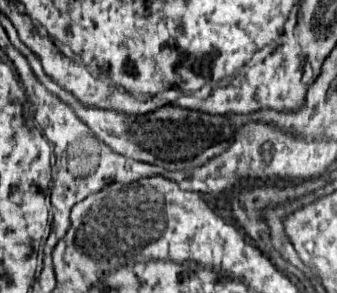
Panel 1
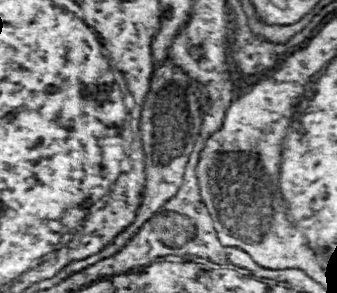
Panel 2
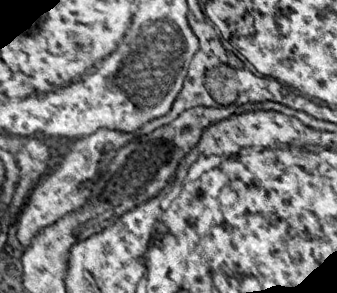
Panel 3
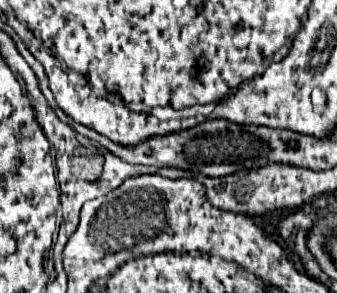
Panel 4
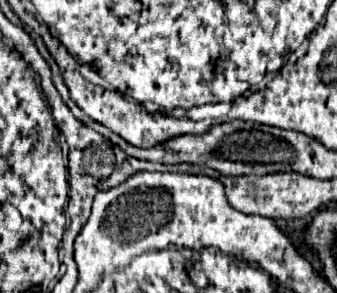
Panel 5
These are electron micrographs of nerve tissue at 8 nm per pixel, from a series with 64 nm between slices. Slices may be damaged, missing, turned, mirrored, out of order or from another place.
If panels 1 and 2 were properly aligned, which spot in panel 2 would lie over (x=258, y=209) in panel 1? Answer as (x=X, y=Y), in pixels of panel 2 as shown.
(x=245, y=58)

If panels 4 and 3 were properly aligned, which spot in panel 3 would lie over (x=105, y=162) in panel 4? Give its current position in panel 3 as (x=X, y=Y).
(x=208, y=95)

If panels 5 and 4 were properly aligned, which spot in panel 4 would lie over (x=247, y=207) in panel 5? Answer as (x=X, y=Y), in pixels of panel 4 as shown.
(x=236, y=207)

